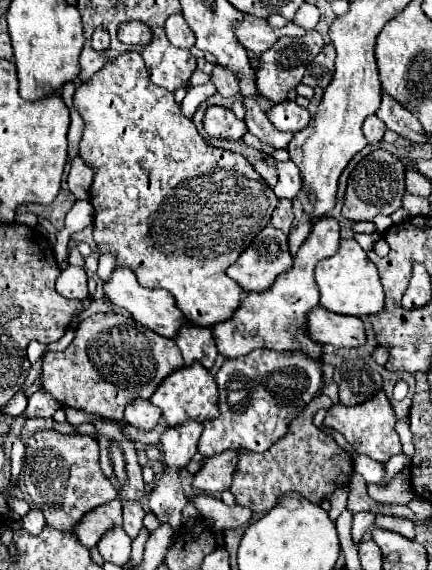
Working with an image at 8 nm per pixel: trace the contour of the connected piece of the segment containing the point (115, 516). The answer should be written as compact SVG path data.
M121 500L107 502L83 516L83 520L75 528L75 536L83 542L83 546L93 548L107 530L113 530L113 526L123 526L121 518L123 518Z

